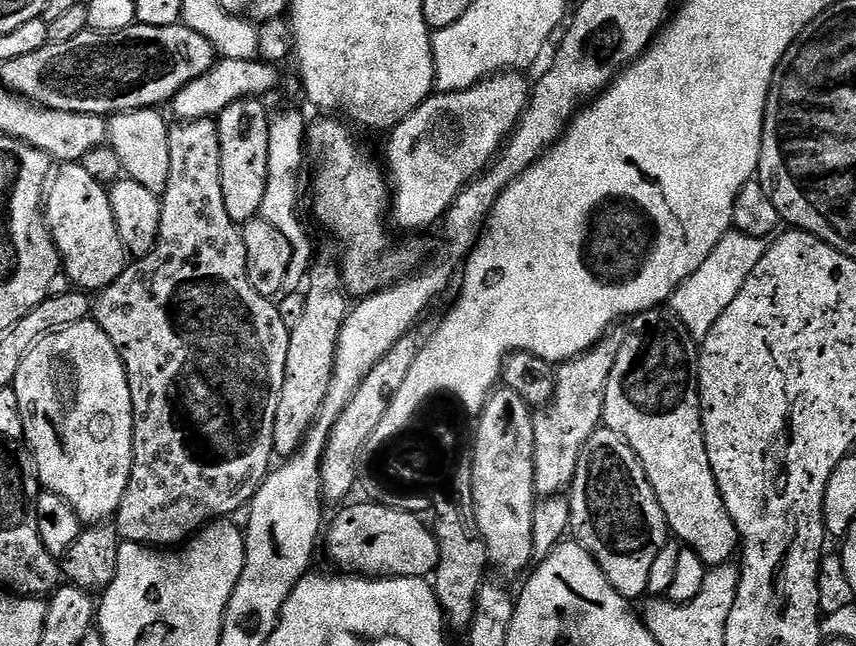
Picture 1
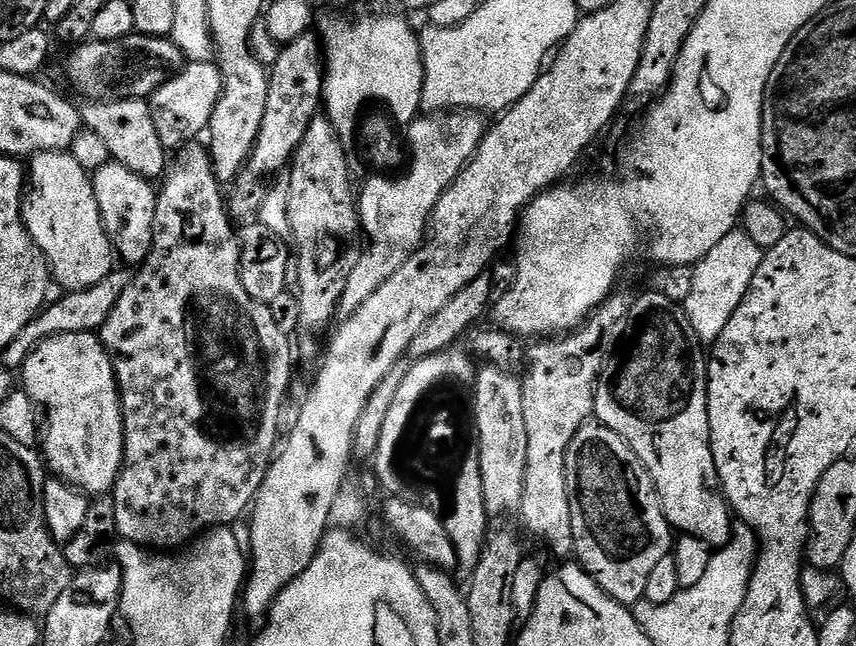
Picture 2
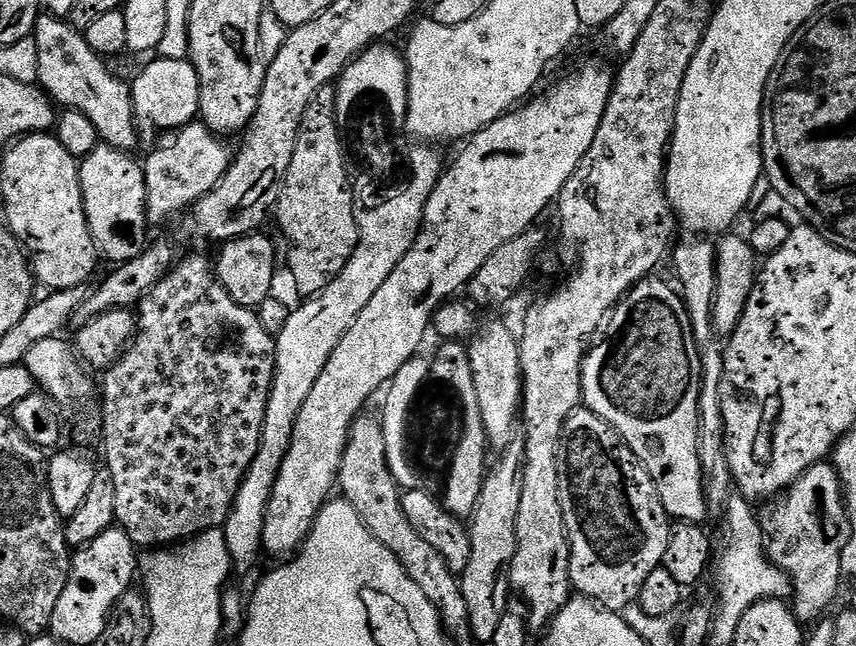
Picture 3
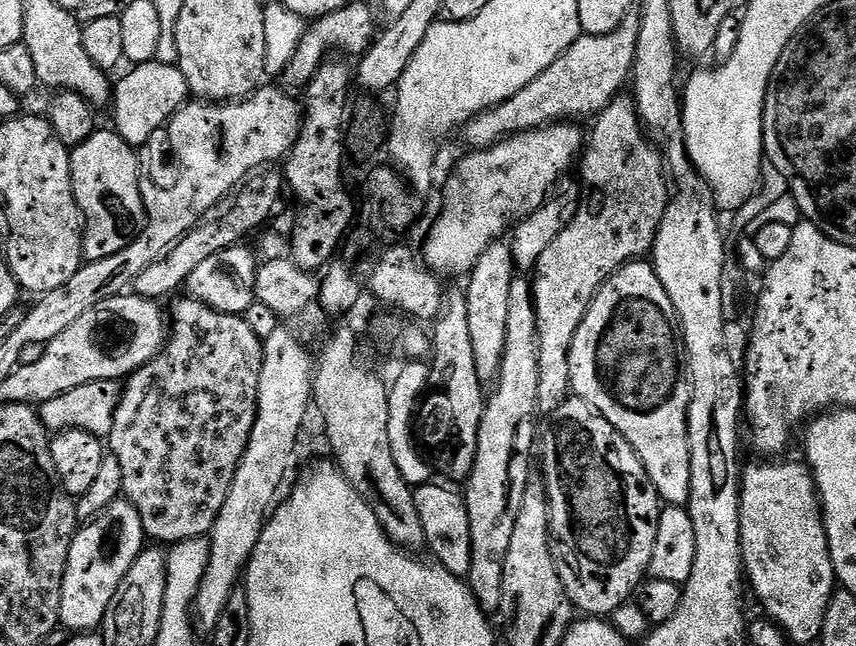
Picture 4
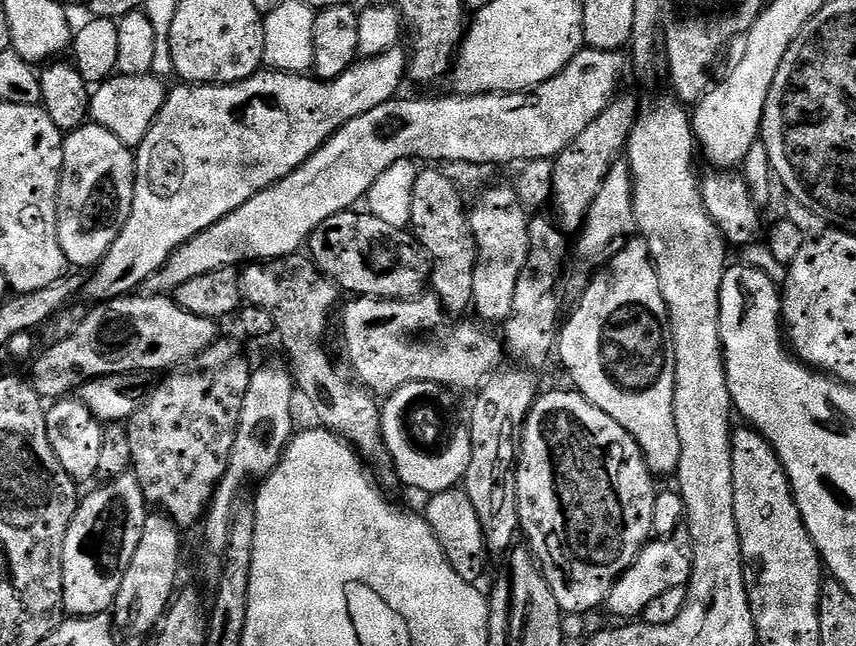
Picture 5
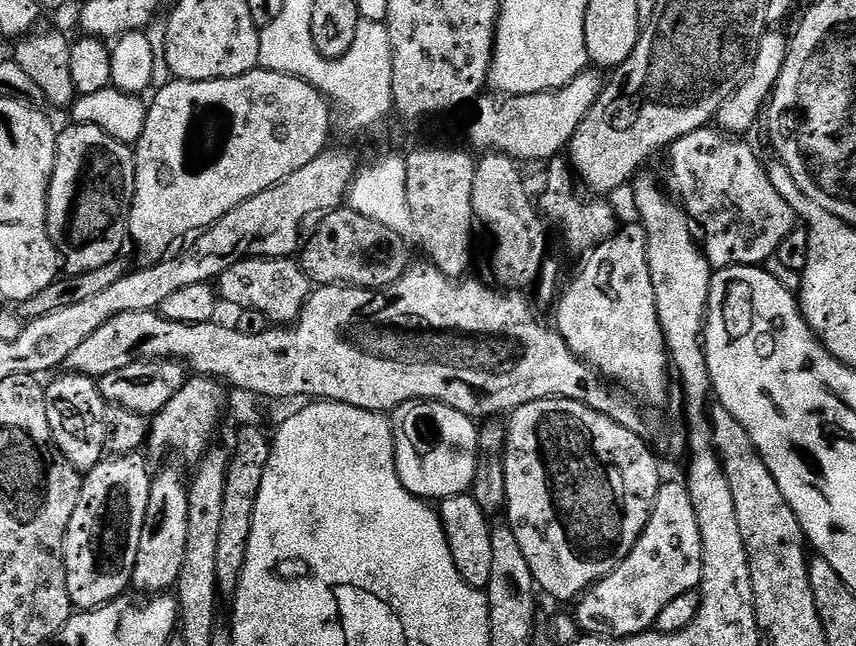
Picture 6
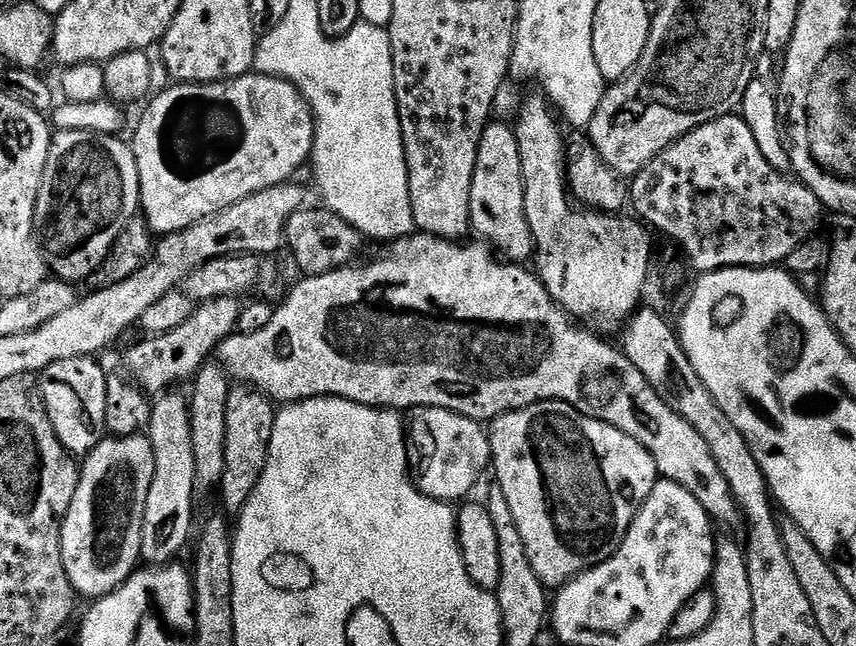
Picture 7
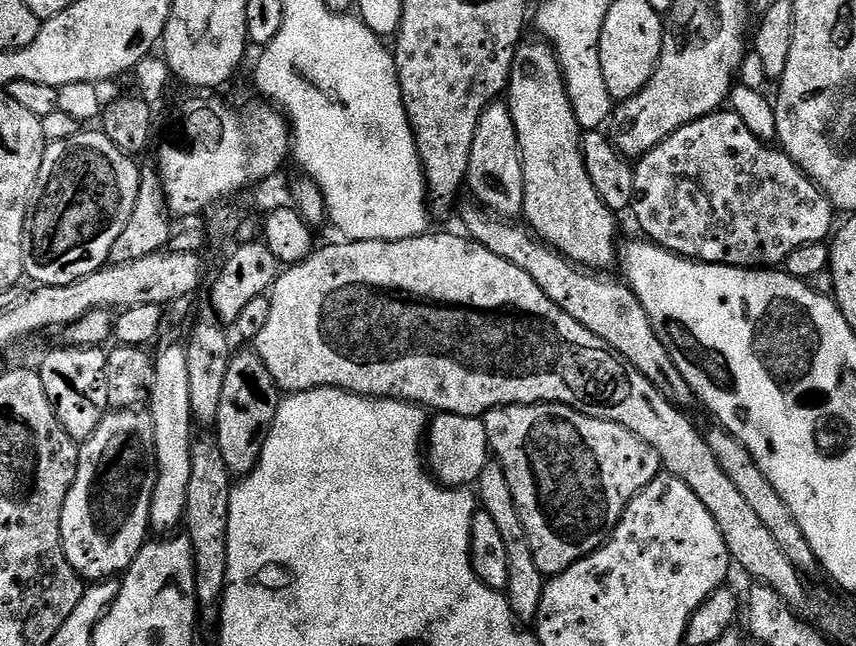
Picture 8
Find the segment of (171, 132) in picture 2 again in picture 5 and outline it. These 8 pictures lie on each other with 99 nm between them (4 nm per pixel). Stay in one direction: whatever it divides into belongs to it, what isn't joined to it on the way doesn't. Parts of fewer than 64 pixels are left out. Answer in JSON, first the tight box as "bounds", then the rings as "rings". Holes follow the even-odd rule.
{"bounds":[90,74,166,150],"rings":[[[151,74],[145,76],[113,75],[103,84],[95,85],[90,109],[91,123],[110,130],[110,134],[114,134],[114,138],[118,138],[118,142],[122,142],[126,147],[133,150],[139,148],[164,105],[166,95],[164,84],[165,81],[161,77]]]}

